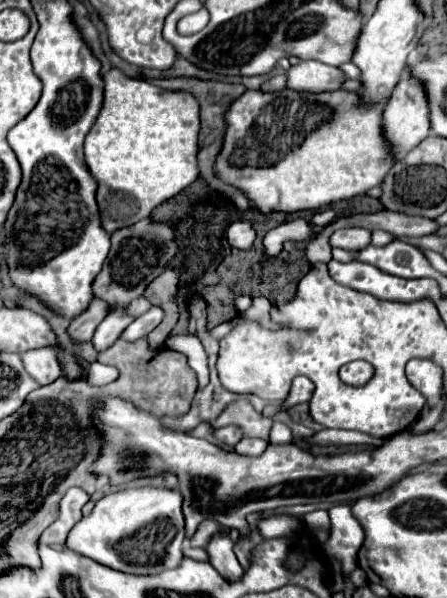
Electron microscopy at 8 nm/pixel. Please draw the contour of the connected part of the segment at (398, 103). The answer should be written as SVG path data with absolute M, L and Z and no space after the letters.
M403 77L391 99L385 105L383 111L383 125L385 125L385 135L391 143L391 147L399 153L405 155L407 151L411 151L415 145L419 145L423 139L427 139L431 135L431 121L429 121L429 103L427 103L427 93L423 89L423 81L415 79L415 77Z

